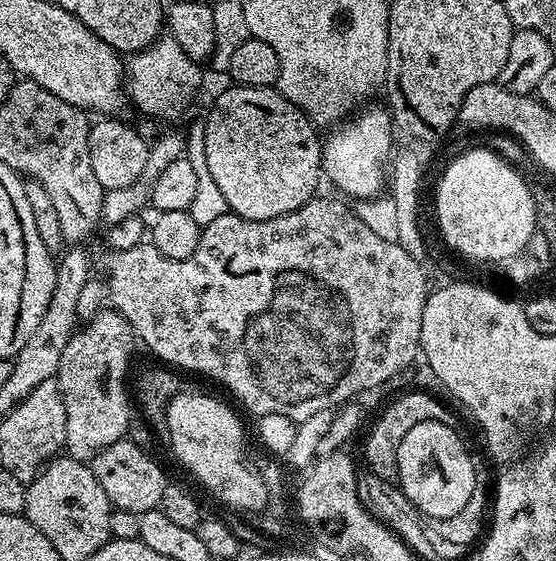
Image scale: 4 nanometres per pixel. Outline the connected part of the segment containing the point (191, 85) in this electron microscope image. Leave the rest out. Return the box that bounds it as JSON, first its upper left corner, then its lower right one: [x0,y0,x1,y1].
[126,35,201,117]

